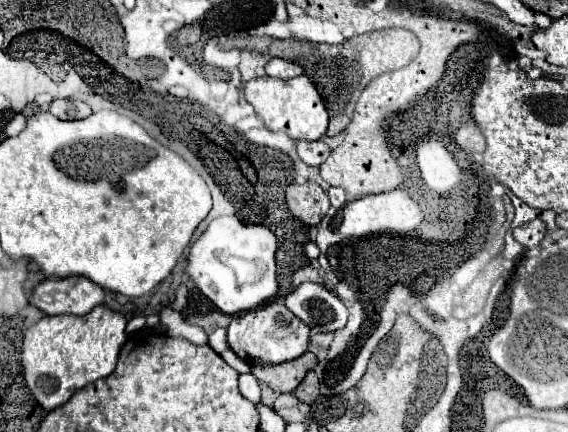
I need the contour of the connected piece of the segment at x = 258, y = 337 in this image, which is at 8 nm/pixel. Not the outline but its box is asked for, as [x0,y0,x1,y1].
[228,300,310,366]

